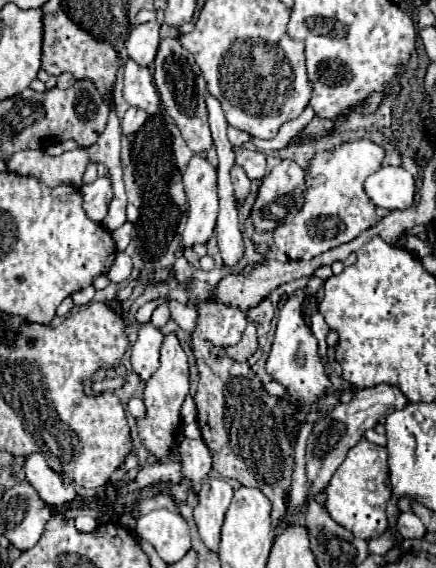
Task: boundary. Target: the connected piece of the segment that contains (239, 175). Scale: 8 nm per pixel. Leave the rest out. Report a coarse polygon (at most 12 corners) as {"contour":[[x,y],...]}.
{"contour":[[239,165],[231,167],[235,203],[239,207],[251,191],[251,181]]}

